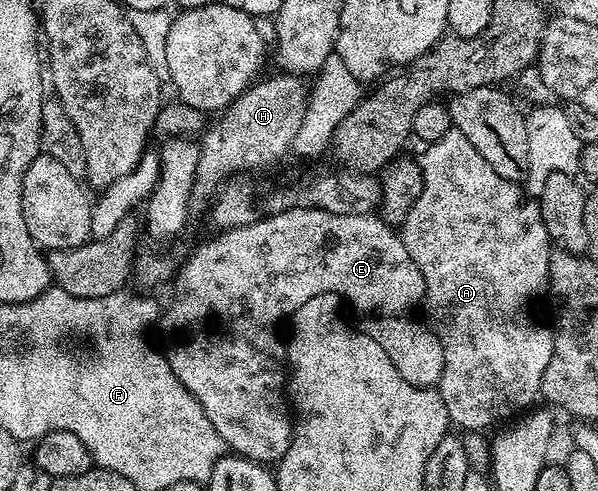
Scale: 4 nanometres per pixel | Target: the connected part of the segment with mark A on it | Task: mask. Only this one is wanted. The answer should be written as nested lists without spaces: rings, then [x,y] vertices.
[[[452,129],[449,133],[445,133],[445,137],[441,137],[435,143],[426,144],[422,149],[424,150],[423,159],[421,158],[423,188],[421,197],[417,197],[417,201],[413,201],[413,205],[409,209],[409,217],[405,217],[403,222],[401,228],[403,244],[405,249],[409,249],[409,257],[413,257],[417,269],[425,277],[425,308],[427,307],[428,315],[426,318],[429,320],[431,330],[441,341],[441,349],[445,353],[445,369],[439,378],[437,390],[444,398],[450,422],[455,427],[465,427],[466,432],[483,433],[486,432],[486,427],[494,428],[496,425],[518,416],[520,412],[534,404],[531,402],[535,398],[537,400],[540,398],[539,386],[545,377],[545,369],[549,366],[549,357],[553,357],[555,336],[548,328],[546,331],[541,324],[531,320],[531,315],[527,312],[527,302],[542,287],[544,290],[548,286],[549,261],[553,247],[547,238],[545,221],[541,217],[538,202],[534,198],[528,197],[524,188],[516,180],[501,177],[501,173],[497,173],[497,169],[493,169],[493,165],[489,165],[489,161],[485,161],[485,157],[481,157],[481,153],[477,153],[473,141],[469,141],[469,137],[465,137],[465,133]]]

